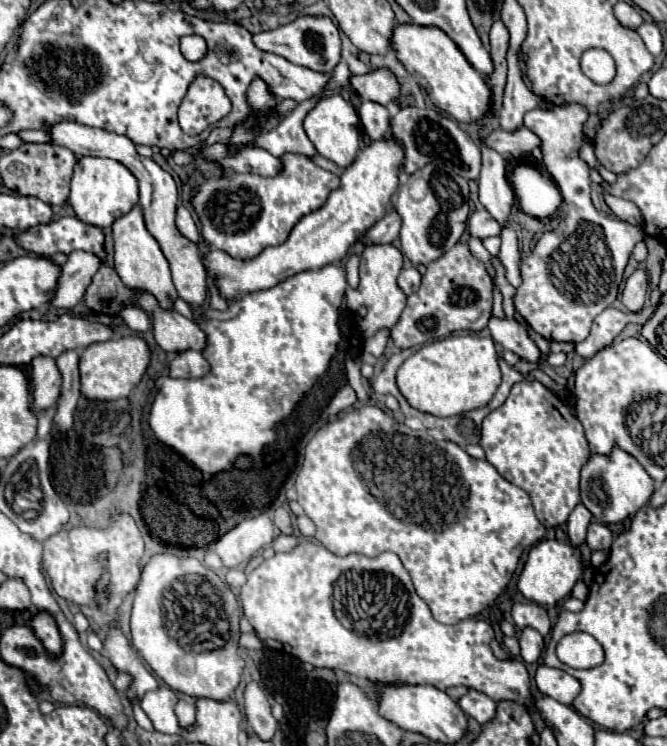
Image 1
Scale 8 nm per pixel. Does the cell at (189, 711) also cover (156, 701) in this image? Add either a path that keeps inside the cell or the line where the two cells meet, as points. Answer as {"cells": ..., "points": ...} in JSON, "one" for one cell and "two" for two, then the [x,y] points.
{"cells":"two","points":[[177,701],[177,705],[175,706],[175,712],[178,716],[180,725],[183,725],[185,728],[190,728]]}

